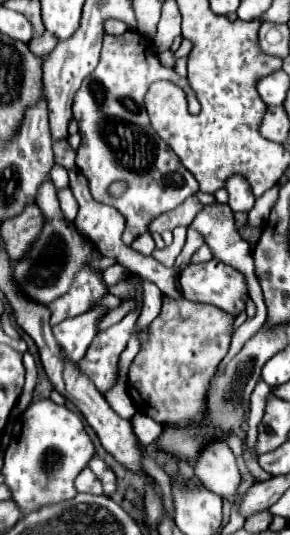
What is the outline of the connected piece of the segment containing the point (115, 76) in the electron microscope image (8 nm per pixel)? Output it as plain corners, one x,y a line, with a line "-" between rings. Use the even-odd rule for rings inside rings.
126,31
116,37
104,35
100,63
92,75
84,79
72,105
72,113
78,119
82,137
76,165
90,181
92,197
100,203
116,207
124,215
124,245
132,245
136,237
146,233
152,217
172,211
182,203
182,199
188,197
188,169
180,163
178,155
156,135
156,131
152,131
150,119
144,111
144,93
150,83
158,79
168,79
180,85
188,95
190,113
200,113
200,103
188,85
188,79
180,77
174,69
160,65
158,51
148,37
140,35
138,31
-
118,179
128,183
128,191
116,199
110,197
106,189

